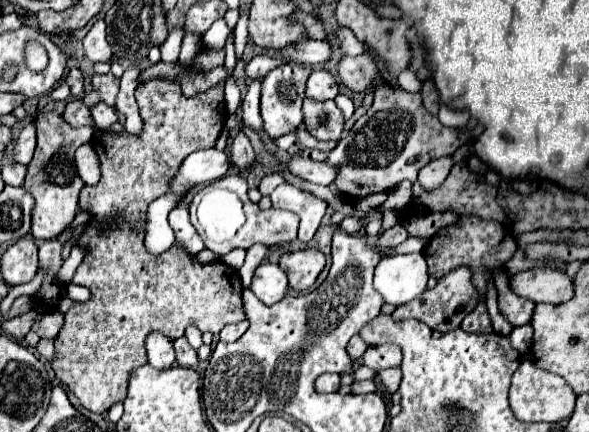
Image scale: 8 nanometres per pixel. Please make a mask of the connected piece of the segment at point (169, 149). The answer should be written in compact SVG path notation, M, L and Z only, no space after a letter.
M158 77L142 83L136 89L136 101L140 107L140 117L144 121L144 129L140 135L116 135L110 131L102 131L94 141L102 175L96 185L86 185L80 193L80 209L90 213L90 221L78 237L78 243L86 249L86 255L72 279L74 285L88 287L92 295L88 301L74 303L66 311L64 327L54 341L56 353L52 357L52 369L56 373L56 379L62 381L62 385L66 385L70 391L74 391L80 403L92 413L106 413L114 403L126 399L130 371L138 365L148 363L148 333L158 331L174 341L184 335L184 329L188 325L196 325L202 333L220 333L224 325L246 319L242 307L242 283L232 267L226 267L226 263L220 261L200 263L178 241L160 255L152 255L144 245L148 205L170 191L170 183L180 171L182 161L192 151L214 147L224 129L224 123L228 119L224 103L224 83L218 83L204 93L186 97L180 89L180 77Z

